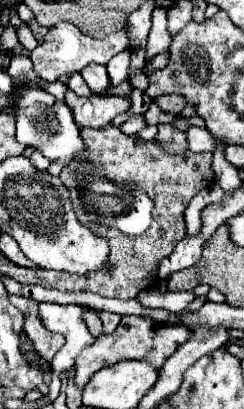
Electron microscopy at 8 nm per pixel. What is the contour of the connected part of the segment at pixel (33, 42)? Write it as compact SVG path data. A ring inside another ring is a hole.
M23 25L21 29L19 29L19 41L21 41L21 45L27 49L27 51L31 51L31 49L35 49L39 43L37 43L37 39L33 37L33 33L31 33L31 29L27 27L27 25Z

